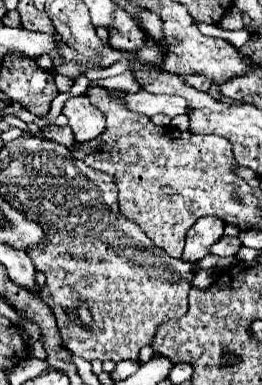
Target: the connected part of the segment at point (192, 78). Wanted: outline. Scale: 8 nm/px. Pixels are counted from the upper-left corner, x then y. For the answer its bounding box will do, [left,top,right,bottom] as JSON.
[184,75,212,93]

